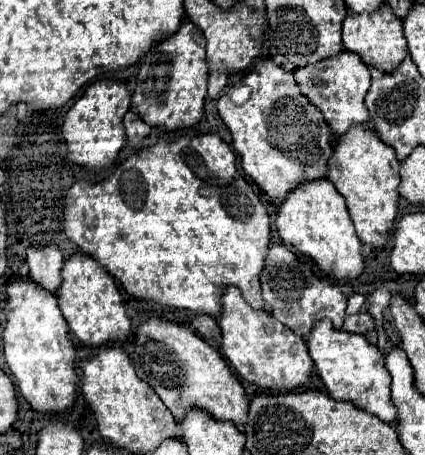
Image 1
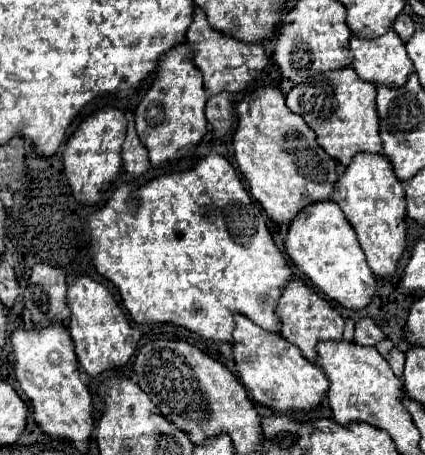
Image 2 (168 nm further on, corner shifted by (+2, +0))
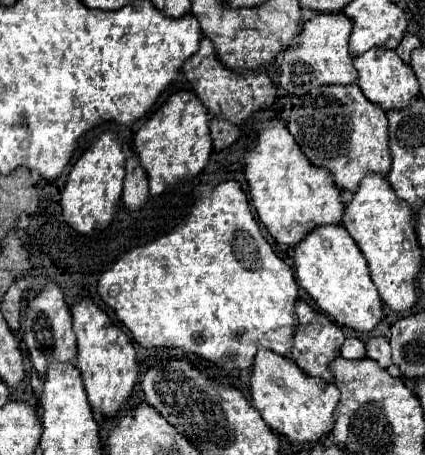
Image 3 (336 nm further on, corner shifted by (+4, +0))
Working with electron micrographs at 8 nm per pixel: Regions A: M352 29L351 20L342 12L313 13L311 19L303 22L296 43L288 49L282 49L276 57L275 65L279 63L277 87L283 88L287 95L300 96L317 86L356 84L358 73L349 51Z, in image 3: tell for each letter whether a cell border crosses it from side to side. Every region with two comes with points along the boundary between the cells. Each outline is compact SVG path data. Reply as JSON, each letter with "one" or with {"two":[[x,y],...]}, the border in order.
{"A":"one"}

